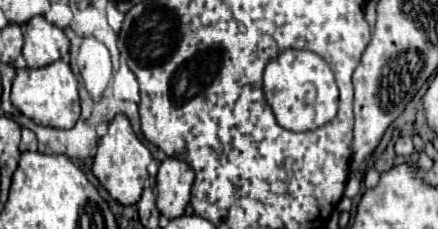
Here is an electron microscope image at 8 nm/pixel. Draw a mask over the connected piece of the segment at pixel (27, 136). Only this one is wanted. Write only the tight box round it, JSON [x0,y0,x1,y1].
[20,128,36,152]

